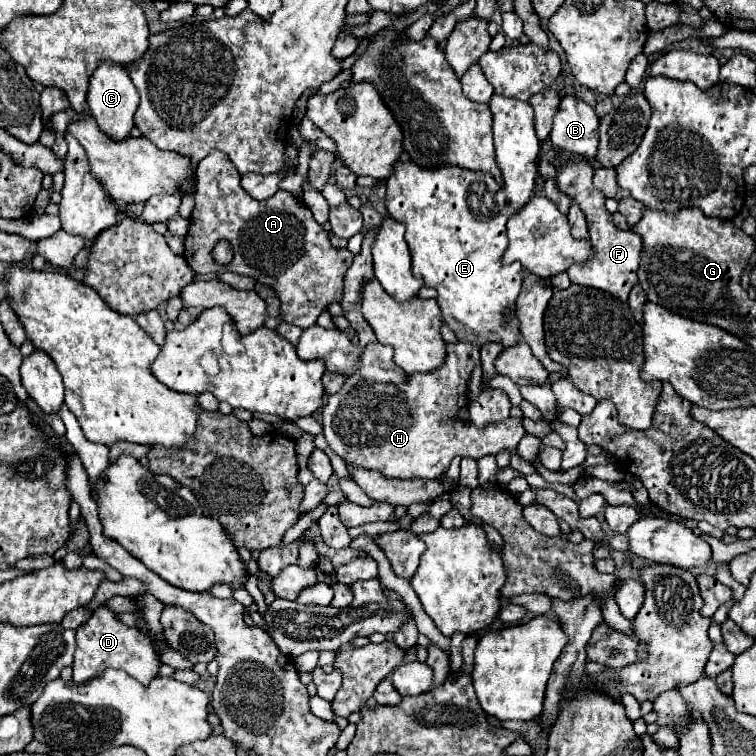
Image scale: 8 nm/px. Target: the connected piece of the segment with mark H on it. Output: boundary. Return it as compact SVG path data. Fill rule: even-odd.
M372 342L362 352L362 368L356 370L342 386L340 392L328 398L322 408L324 438L334 454L344 458L346 464L356 464L360 468L372 468L388 478L410 480L410 478L440 478L454 456L482 458L486 454L496 456L500 450L508 448L516 454L520 438L526 434L522 420L504 420L486 428L474 428L468 418L468 380L474 364L480 362L480 348L468 342L448 344L446 362L428 374L408 376L392 362L392 346Z

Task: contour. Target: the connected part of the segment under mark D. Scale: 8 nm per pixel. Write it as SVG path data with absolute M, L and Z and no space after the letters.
M106 606L96 608L92 618L76 630L76 654L72 664L74 668L72 680L76 684L84 684L96 678L100 672L104 672L104 668L120 668L134 676L140 684L150 684L150 680L158 676L160 664L162 662L154 648L152 638L140 628L130 628L124 622L120 622L118 616Z

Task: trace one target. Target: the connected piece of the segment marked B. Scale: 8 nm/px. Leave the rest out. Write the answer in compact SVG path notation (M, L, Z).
M564 96L554 116L550 142L560 152L592 160L598 152L598 126L592 106L576 96Z

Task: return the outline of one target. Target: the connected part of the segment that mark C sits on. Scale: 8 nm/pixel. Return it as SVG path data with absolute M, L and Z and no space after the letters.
M102 62L90 76L88 108L94 114L94 120L98 122L100 130L112 140L126 140L130 136L134 128L134 112L138 108L138 98L140 96L136 92L136 86L132 84L124 66L118 66L114 62Z

